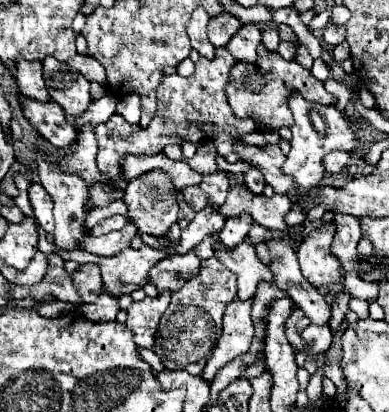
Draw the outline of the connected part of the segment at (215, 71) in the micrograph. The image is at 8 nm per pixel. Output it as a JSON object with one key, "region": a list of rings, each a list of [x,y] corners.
{"region":[[[215,48],[215,58],[199,58],[195,62],[195,72],[187,78],[179,74],[163,76],[159,88],[157,88],[157,112],[151,120],[149,128],[131,132],[131,124],[123,120],[123,116],[113,114],[105,124],[99,124],[95,128],[99,152],[97,152],[97,166],[101,172],[105,172],[111,182],[109,186],[125,188],[127,180],[123,180],[119,162],[125,154],[153,154],[161,152],[167,144],[181,144],[183,140],[189,142],[209,142],[215,134],[225,132],[227,136],[245,136],[249,132],[255,132],[255,122],[241,120],[231,112],[231,106],[225,98],[225,86],[229,82],[229,70],[233,68],[235,58],[225,48]]]}

